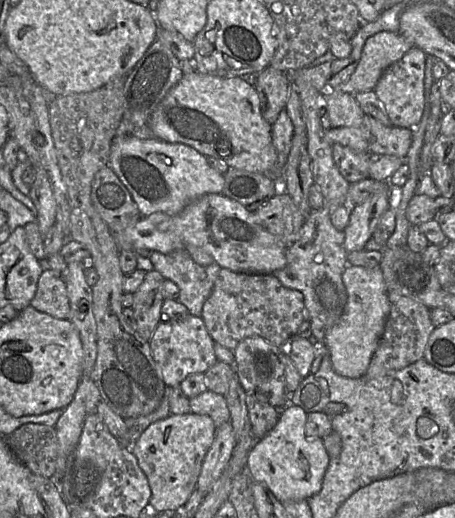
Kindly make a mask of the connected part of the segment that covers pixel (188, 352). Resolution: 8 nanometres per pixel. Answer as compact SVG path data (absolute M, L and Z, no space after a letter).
M189 314L184 319L161 320L149 340L153 358L168 387L180 386L190 374L206 373L217 361L214 344L204 320Z

